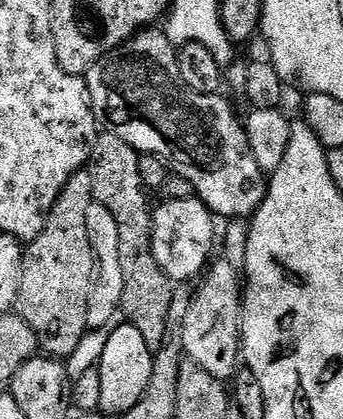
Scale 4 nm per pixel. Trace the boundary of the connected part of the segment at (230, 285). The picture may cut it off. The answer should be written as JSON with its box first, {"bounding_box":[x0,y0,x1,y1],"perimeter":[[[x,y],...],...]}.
{"bounding_box":[183,258,241,382],"perimeter":[[[219,258],[206,269],[198,284],[189,314],[185,314],[183,350],[190,363],[201,366],[201,370],[213,374],[213,378],[227,382],[241,367],[241,276],[229,261]]]}

